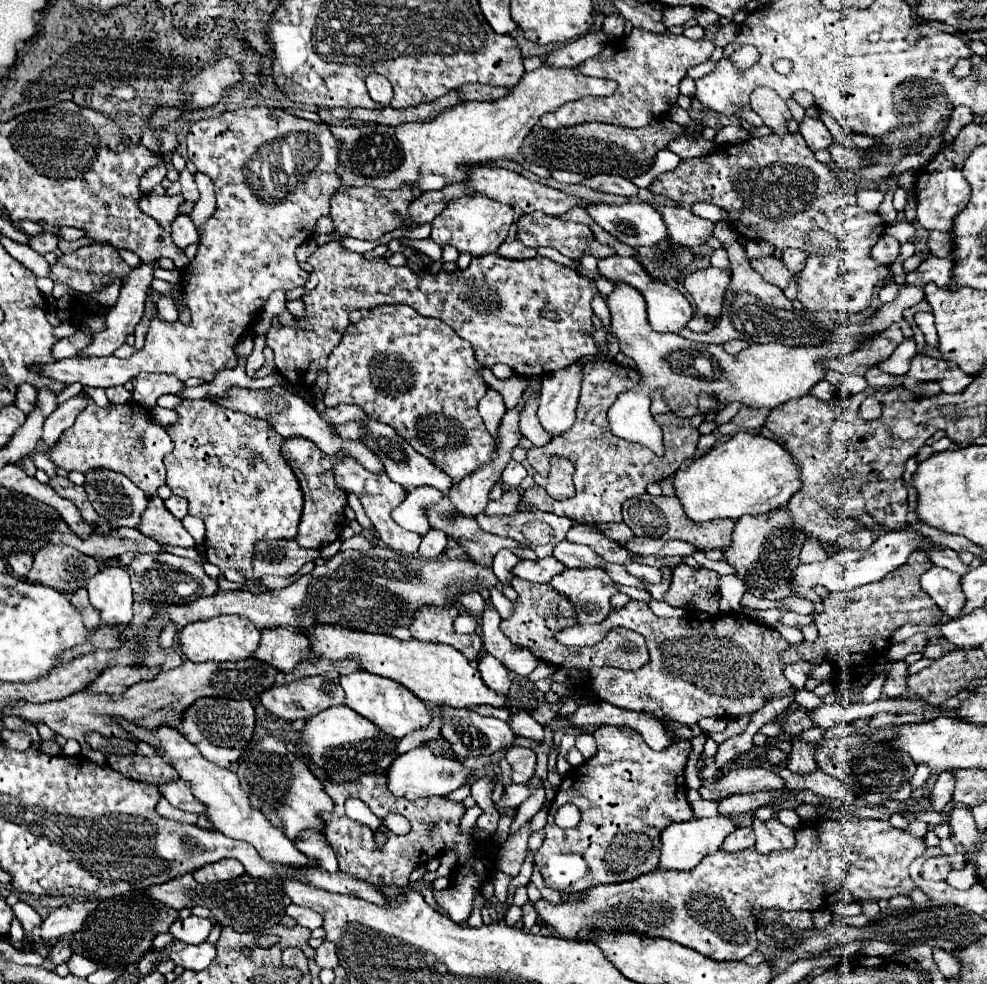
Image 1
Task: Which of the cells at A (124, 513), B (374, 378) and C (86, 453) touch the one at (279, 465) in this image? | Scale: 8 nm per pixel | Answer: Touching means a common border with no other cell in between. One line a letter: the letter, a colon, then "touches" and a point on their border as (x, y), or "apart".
A: apart
B: apart
C: touches (167, 453)

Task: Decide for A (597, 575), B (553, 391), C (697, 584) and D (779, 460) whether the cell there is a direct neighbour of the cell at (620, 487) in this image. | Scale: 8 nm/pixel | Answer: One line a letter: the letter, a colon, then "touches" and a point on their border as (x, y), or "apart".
A: apart
B: touches (576, 406)
C: apart
D: touches (685, 464)

